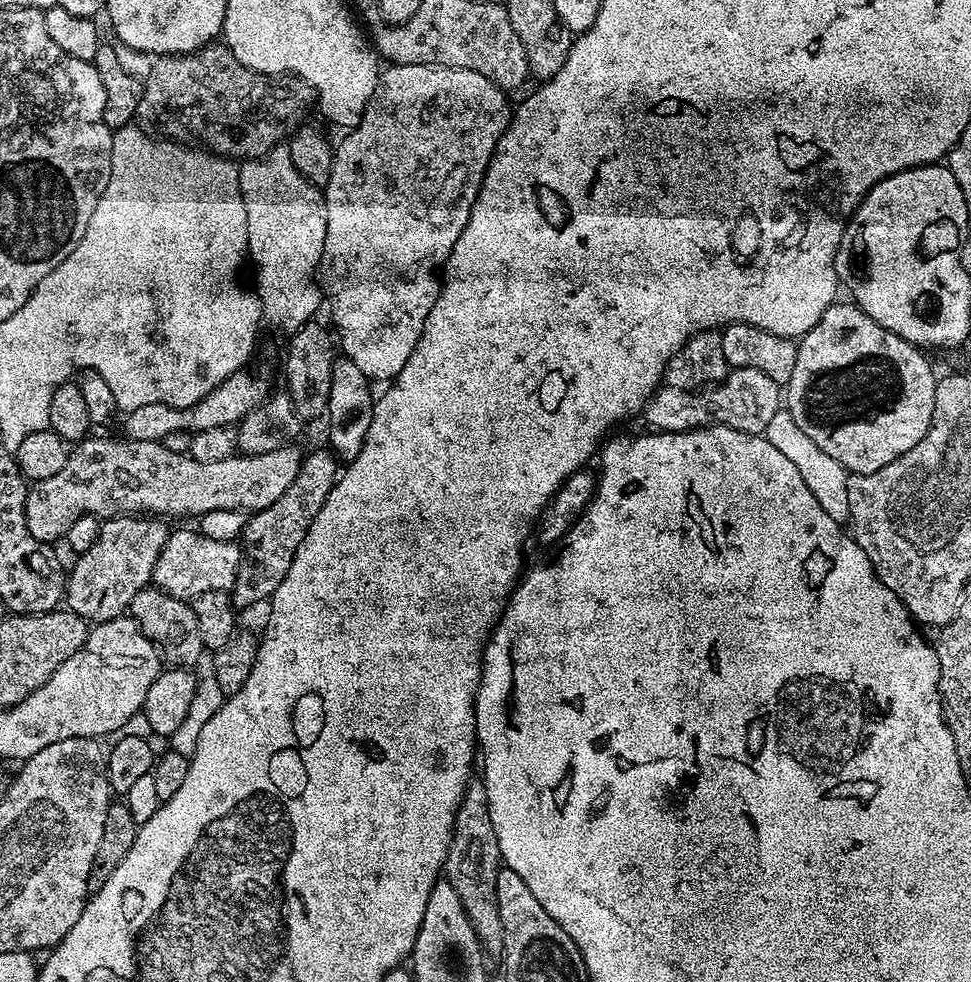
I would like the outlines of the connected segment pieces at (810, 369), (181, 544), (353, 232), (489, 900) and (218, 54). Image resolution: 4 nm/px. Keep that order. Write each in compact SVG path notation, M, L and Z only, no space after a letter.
M834 303L805 336L799 337L794 374L786 386L786 411L820 449L842 462L849 473L874 474L906 450L914 450L930 430L938 372L924 356L916 345L878 326L855 304Z
M199 530L192 532L173 531L168 537L162 554L152 571L152 584L179 600L191 602L206 591L228 592L236 585L242 548L236 542L214 542Z
M394 64L385 67L380 73L374 94L360 116L356 128L347 133L341 144L335 145L332 154L332 169L328 183L323 185L324 205L326 206L326 242L324 243L324 259L322 261L322 292L326 304L332 307L332 320L336 323L338 344L343 355L368 376L369 381L384 380L391 382L406 366L410 354L414 354L414 346L418 346L420 335L424 333L424 323L440 293L442 269L448 261L450 250L454 250L454 242L458 242L458 234L466 226L470 218L470 210L480 193L488 163L492 160L494 150L508 129L510 104L505 89L498 87L490 78L478 74L474 70L461 68L437 68L434 64Z
M483 779L468 781L462 802L456 811L452 827L452 841L444 863L446 883L454 886L454 894L462 898L462 906L474 926L485 953L503 953L504 931L502 914L498 914L498 874L502 867L498 834L494 834L494 822L490 822L490 802L486 798Z
M223 42L205 44L196 52L184 52L180 56L155 57L154 70L150 70L142 87L144 94L136 111L141 125L173 142L199 142L207 151L232 162L257 160L273 148L283 145L305 123L304 115L317 99L314 90L308 92L310 85L300 88L299 80L296 84L296 100L290 100L288 95L280 92L280 82L262 78L260 73L242 66L242 62L234 58L228 45Z

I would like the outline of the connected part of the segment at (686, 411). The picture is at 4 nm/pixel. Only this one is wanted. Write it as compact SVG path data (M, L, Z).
M732 368L729 371L726 379L721 380L719 384L701 387L699 390L693 390L688 386L661 386L648 397L642 409L642 417L648 423L649 429L658 432L689 432L691 428L709 428L711 424L724 424L727 428L734 430L742 430L746 434L754 434L755 436L761 435L766 430L767 424L774 419L774 414L782 411L782 388L774 382L774 378L766 378L766 374L762 374L762 370L754 370L753 368Z

